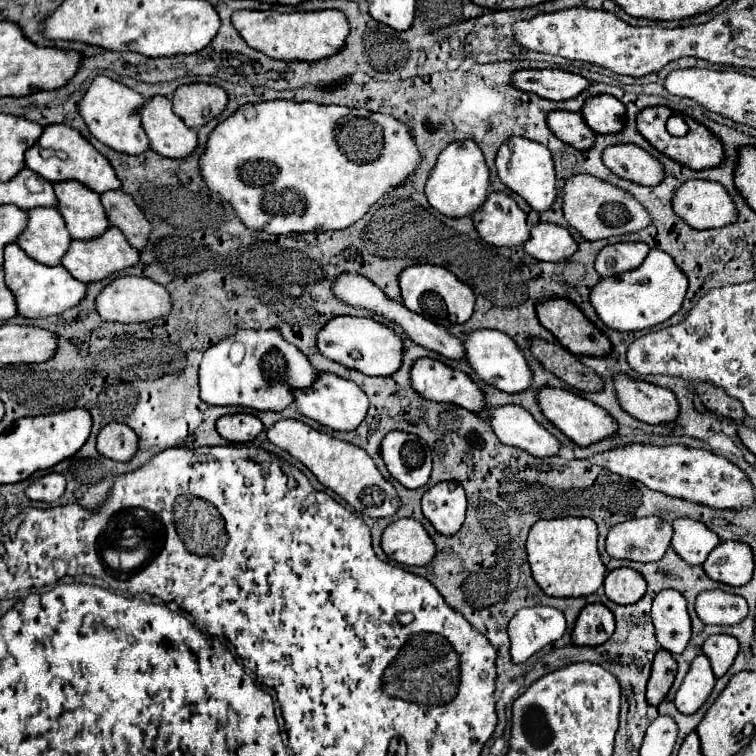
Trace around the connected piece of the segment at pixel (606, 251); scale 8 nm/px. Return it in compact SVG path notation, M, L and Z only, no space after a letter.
M619 242L605 246L595 262L595 270L601 278L619 276L623 272L635 270L647 258L649 246L643 242Z

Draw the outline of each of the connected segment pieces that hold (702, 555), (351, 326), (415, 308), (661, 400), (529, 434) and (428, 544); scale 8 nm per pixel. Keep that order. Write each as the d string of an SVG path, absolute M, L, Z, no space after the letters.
M677 518L673 522L673 550L691 566L701 566L709 552L719 544L715 532L711 532L705 524L691 518Z
M337 316L333 318L317 336L317 348L323 356L355 368L367 376L387 376L401 368L403 364L403 338L377 322L375 318L355 318L355 316Z
M431 264L409 266L399 274L399 284L401 284L403 306L407 306L411 312L427 316L435 324L451 328L455 324L465 324L473 314L475 306L473 290L467 284L463 284L453 272L447 272L441 266L431 266Z
M619 374L615 380L615 390L619 394L619 404L641 422L671 424L679 418L677 396L667 388Z
M521 406L495 408L491 428L503 444L521 448L531 456L555 456L561 450L561 442Z
M415 518L391 522L381 536L385 554L405 566L423 566L435 556L435 542Z

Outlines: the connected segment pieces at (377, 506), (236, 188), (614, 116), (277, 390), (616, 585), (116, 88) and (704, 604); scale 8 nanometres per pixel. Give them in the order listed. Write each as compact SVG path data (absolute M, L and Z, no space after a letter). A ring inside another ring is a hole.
M279 420L267 430L267 436L275 446L287 450L293 458L303 462L323 486L337 492L357 512L373 518L387 518L399 510L401 502L393 484L381 476L373 458L359 446L319 432L301 420Z
M271 100L245 104L233 116L223 120L209 136L199 168L209 190L231 202L249 228L281 234L343 230L355 224L383 194L405 184L419 164L421 156L411 136L411 128L393 116L347 106Z
M607 94L593 96L583 106L583 118L597 134L621 132L625 128L623 116L625 116L623 104Z
M239 330L211 346L201 360L201 398L211 406L247 406L279 412L293 404L293 392L309 388L319 370L279 330ZM271 354L271 360L269 360Z
M617 568L605 576L605 594L615 604L635 604L647 592L645 578L631 568Z
M97 76L93 80L93 84L89 86L89 90L85 92L81 104L79 104L79 112L83 116L83 120L87 122L91 134L95 138L99 138L103 144L111 146L117 152L125 152L125 154L139 154L139 152L147 152L149 150L149 140L147 134L143 132L141 120L137 110L143 108L143 104L147 102L145 96L141 96L139 92L135 92L133 88L115 82L107 76Z
M723 590L701 592L695 602L695 612L703 624L739 624L747 616L747 610L745 598Z

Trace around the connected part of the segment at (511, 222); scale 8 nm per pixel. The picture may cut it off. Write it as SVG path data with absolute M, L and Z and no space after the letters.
M491 192L473 220L479 236L491 246L521 246L531 236L525 212L505 192Z

